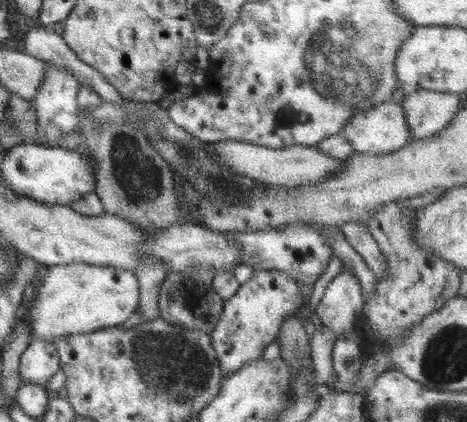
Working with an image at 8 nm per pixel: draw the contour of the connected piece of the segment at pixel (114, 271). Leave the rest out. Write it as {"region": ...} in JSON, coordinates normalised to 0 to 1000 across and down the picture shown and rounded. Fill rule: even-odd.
{"region":[[[161,618],[152,626],[128,630],[103,630],[96,659],[81,673],[73,706],[77,706],[60,730],[60,737],[45,742],[45,725],[39,735],[36,765],[45,765],[49,746],[66,756],[66,780],[71,780],[71,803],[88,801],[101,813],[126,808],[126,801],[148,799],[148,794],[212,784],[231,775],[259,773],[293,730],[298,711],[298,666],[293,652],[281,640],[263,640],[244,630],[199,630],[180,618]]]}

